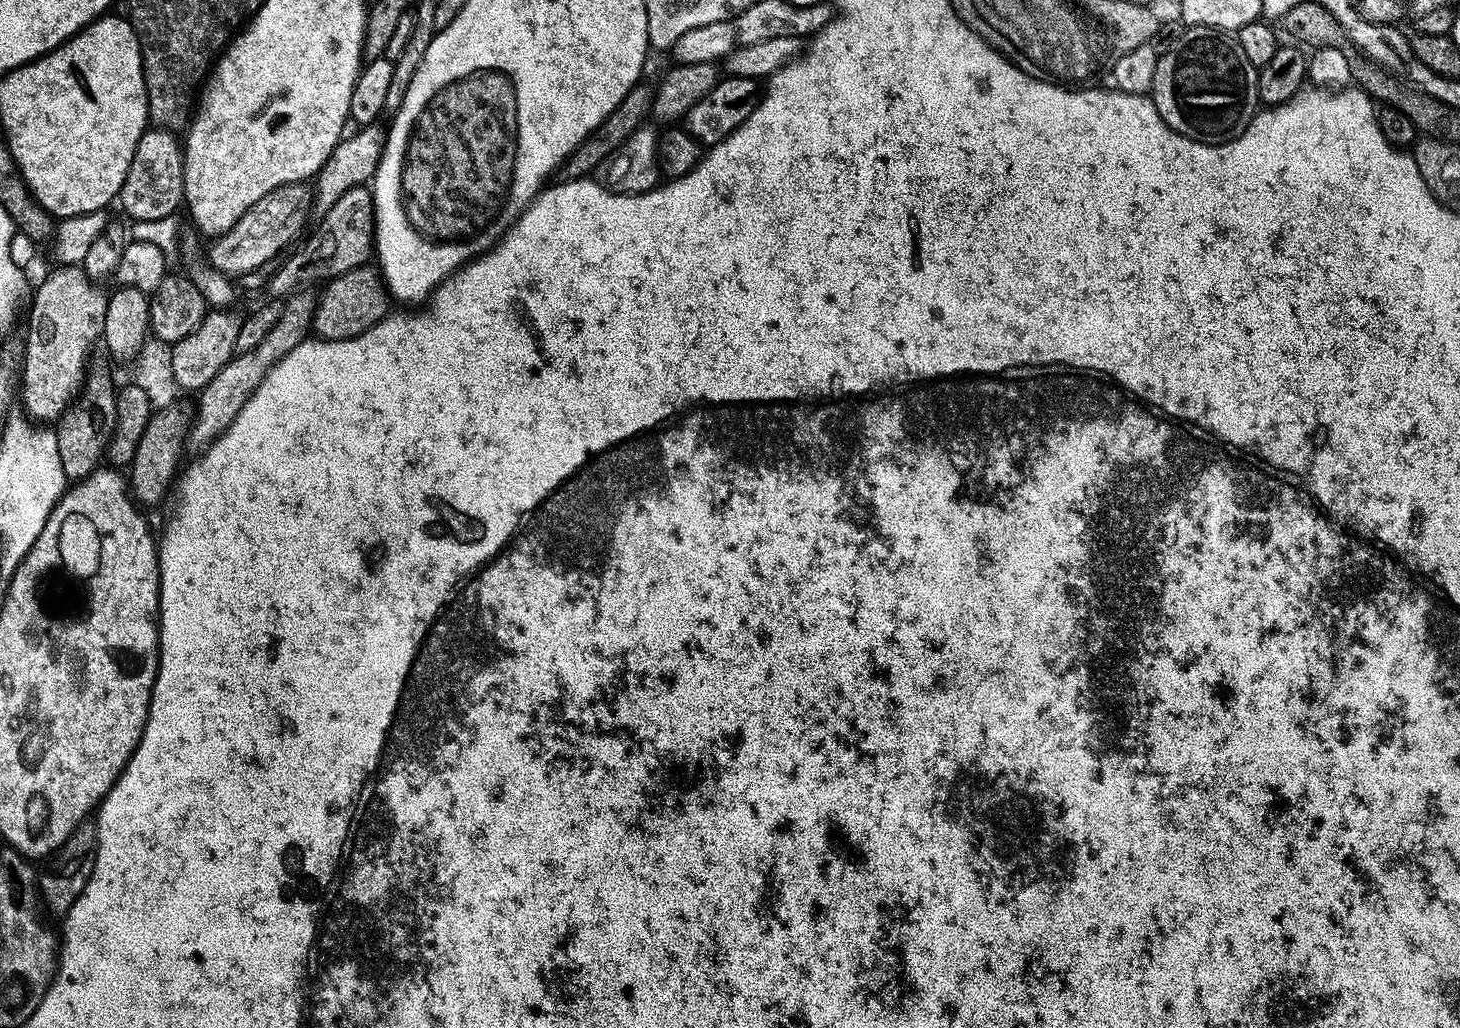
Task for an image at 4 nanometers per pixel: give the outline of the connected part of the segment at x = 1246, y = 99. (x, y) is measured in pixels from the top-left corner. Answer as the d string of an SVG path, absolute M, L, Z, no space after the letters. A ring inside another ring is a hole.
M1188 28L1173 42L1172 48L1159 53L1150 98L1158 114L1162 114L1166 126L1178 134L1191 140L1201 140L1203 144L1225 144L1241 136L1258 111L1260 95L1256 89L1257 71L1246 54L1242 54L1235 39L1212 28Z

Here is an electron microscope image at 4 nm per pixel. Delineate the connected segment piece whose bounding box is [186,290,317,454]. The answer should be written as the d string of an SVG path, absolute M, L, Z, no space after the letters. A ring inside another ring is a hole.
M305 290L287 297L283 301L284 309L281 310L276 325L273 328L271 325L265 331L262 342L258 342L258 346L241 351L233 356L232 361L222 370L218 370L216 377L200 389L198 393L200 402L196 406L196 416L194 412L188 429L186 448L189 453L191 451L192 454L205 452L234 422L234 418L238 418L242 406L246 406L246 402L254 394L254 390L258 390L262 378L266 378L269 370L279 360L286 358L286 354L290 354L290 350L298 347L309 335L317 305L317 297L315 295L311 296L312 294L311 291Z

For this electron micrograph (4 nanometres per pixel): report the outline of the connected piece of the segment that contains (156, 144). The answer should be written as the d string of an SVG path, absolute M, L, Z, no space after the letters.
M152 126L144 131L142 138L138 138L118 204L124 207L128 220L132 222L175 216L181 211L184 204L184 149L177 133Z

